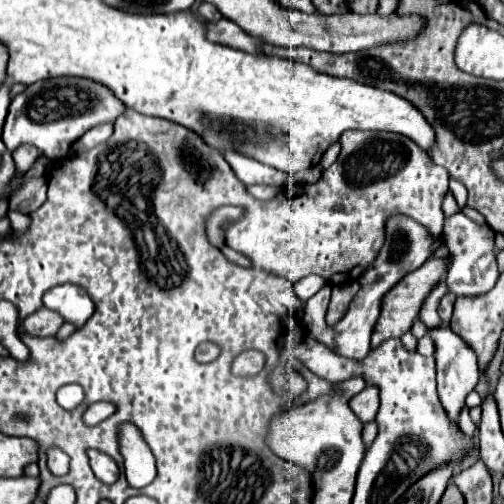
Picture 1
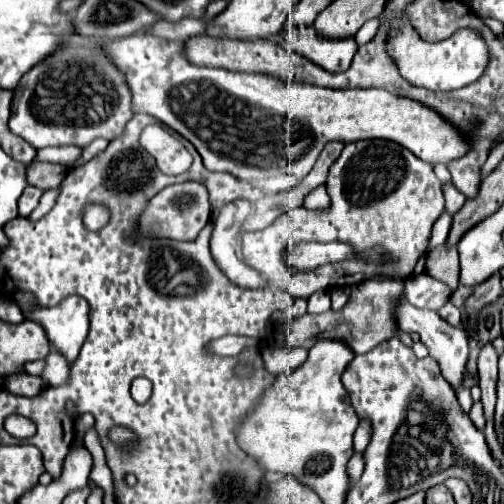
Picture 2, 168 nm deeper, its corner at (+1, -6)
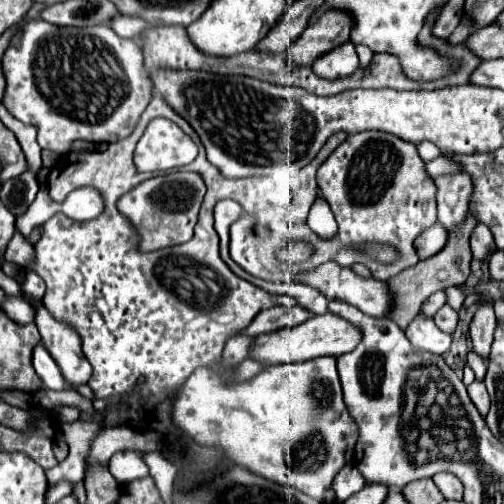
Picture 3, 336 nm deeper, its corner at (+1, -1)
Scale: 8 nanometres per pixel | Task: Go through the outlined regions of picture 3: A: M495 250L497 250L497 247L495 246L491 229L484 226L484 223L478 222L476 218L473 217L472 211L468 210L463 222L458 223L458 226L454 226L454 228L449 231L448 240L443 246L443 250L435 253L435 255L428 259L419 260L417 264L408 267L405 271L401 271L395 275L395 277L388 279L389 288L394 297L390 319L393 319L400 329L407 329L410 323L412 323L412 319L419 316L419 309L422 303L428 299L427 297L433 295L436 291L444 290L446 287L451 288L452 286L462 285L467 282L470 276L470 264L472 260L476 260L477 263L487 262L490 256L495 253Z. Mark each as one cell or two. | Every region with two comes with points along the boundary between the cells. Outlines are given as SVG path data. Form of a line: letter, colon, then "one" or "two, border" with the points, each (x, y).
A: two, border (477, 221), (469, 235), (469, 248), (472, 259)

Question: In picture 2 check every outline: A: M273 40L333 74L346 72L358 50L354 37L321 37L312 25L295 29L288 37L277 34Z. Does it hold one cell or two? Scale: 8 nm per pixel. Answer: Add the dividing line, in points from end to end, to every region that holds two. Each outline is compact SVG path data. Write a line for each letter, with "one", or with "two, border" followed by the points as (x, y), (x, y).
A: one

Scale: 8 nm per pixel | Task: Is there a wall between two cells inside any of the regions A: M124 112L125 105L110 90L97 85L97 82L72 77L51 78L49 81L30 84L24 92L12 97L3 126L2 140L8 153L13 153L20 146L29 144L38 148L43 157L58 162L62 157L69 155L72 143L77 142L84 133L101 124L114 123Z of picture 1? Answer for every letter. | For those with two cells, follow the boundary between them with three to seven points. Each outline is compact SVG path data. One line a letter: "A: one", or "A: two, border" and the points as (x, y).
A: one

